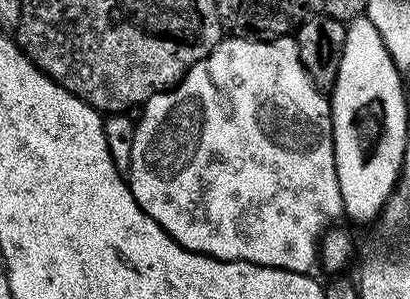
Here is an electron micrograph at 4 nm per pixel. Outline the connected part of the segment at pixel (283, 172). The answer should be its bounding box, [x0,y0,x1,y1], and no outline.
[128,34,343,272]

